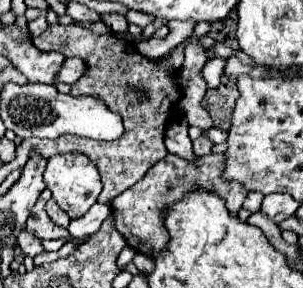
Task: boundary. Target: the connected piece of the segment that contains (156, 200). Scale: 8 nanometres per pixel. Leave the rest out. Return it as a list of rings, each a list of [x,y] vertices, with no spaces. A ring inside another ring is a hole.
[[[169,154],[165,160],[151,166],[149,172],[135,186],[125,190],[121,196],[117,196],[111,202],[115,228],[121,232],[121,236],[127,240],[127,244],[131,248],[135,248],[137,252],[149,254],[151,258],[157,258],[161,254],[161,250],[165,248],[165,244],[169,242],[169,234],[163,224],[161,212],[165,206],[177,202],[177,198],[181,198],[181,194],[185,194],[187,190],[195,190],[197,186],[203,186],[203,188],[215,192],[217,196],[221,196],[223,200],[227,200],[229,212],[237,214],[243,206],[247,190],[239,182],[225,180],[223,166],[225,166],[225,154],[203,156],[203,158],[199,158],[197,164],[191,164],[175,154]]]

